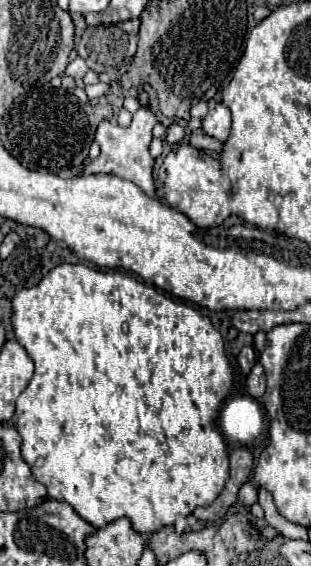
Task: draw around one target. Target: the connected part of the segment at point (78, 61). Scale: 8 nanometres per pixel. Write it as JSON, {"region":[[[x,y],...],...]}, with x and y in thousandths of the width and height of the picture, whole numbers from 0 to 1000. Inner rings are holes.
{"region":[[[241,102],[241,106],[228,106],[222,110],[222,117],[215,117],[215,124],[209,124],[209,131],[222,131],[222,134],[235,134],[235,138],[267,138],[273,131],[280,131],[280,113],[267,110],[267,102]]]}

